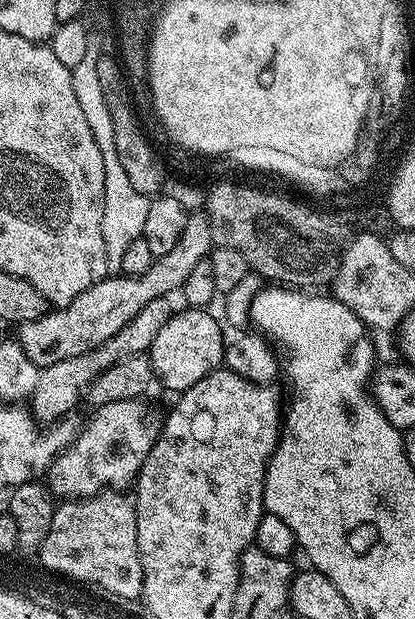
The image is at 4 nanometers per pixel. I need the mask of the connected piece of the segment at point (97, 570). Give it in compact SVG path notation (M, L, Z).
M119 489L100 491L88 499L68 498L56 506L53 525L39 547L51 567L101 583L111 591L139 599L143 594L143 570L137 549L135 500Z

